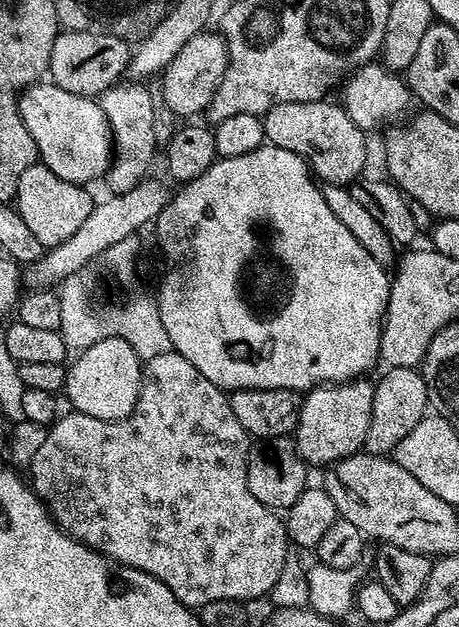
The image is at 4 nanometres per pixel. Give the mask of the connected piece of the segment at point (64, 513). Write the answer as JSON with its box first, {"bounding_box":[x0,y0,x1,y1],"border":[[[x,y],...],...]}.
{"bounding_box":[27,350,291,609],"border":[[[172,350],[160,354],[159,357],[152,357],[144,364],[138,403],[134,407],[133,414],[126,419],[99,420],[75,410],[70,410],[68,414],[62,414],[46,430],[43,446],[27,465],[30,475],[28,478],[31,480],[33,491],[49,508],[49,514],[61,530],[66,531],[80,543],[87,544],[92,551],[100,551],[102,555],[114,559],[117,563],[134,567],[143,573],[151,573],[151,577],[163,581],[163,585],[167,585],[167,589],[171,589],[171,593],[179,597],[184,607],[200,609],[216,599],[250,601],[249,599],[265,599],[270,594],[272,587],[279,580],[279,575],[283,572],[286,560],[290,558],[291,544],[285,533],[282,516],[274,508],[263,505],[263,501],[255,501],[255,497],[247,489],[251,437],[245,432],[243,425],[239,425],[235,413],[231,413],[229,396],[222,388],[207,381],[207,377],[203,377],[203,373],[199,373],[199,369],[195,369],[195,365],[187,361],[187,357]]]}

